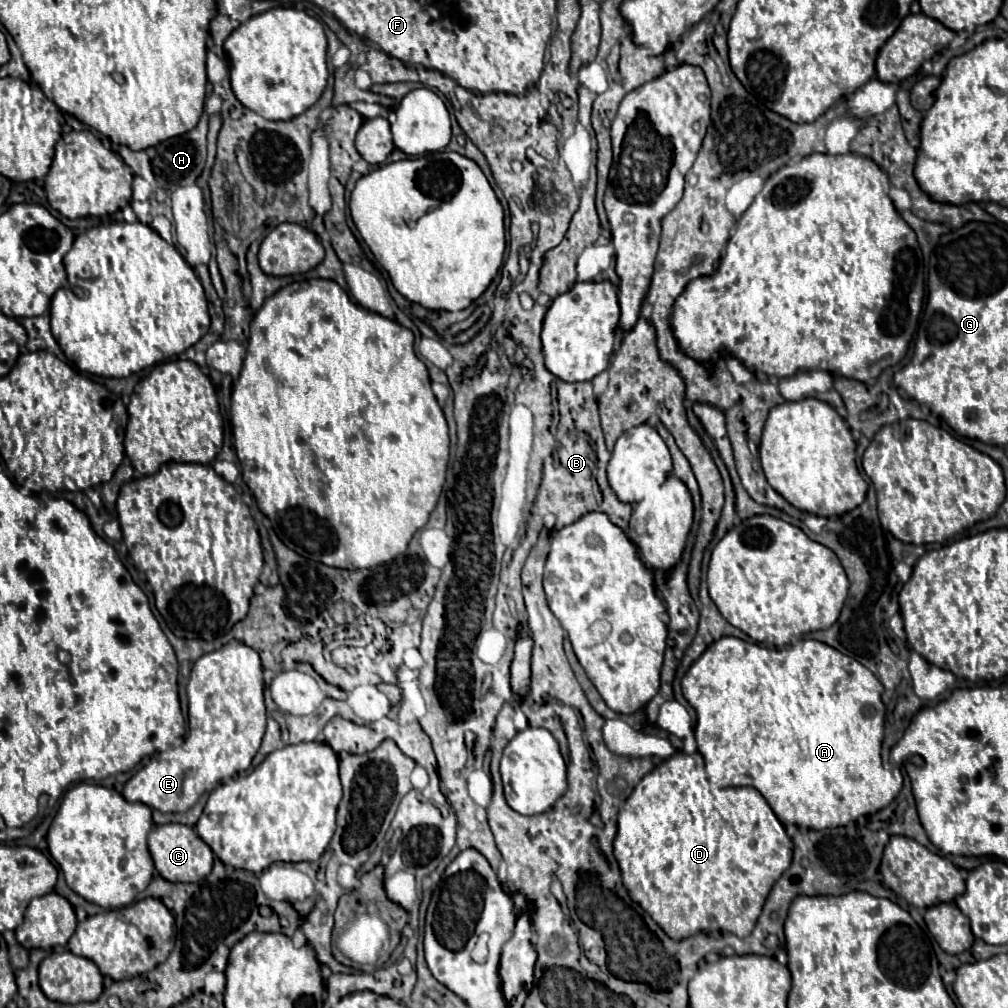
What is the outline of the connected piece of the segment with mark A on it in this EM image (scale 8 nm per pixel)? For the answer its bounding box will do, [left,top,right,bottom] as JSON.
[682,636,902,830]

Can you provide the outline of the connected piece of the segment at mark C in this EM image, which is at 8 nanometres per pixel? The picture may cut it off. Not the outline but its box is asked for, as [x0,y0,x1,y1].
[148,824,214,882]

